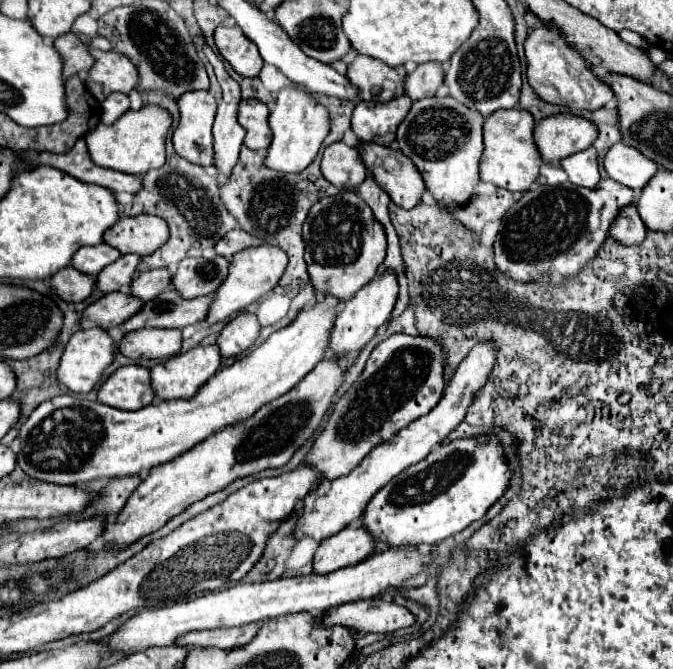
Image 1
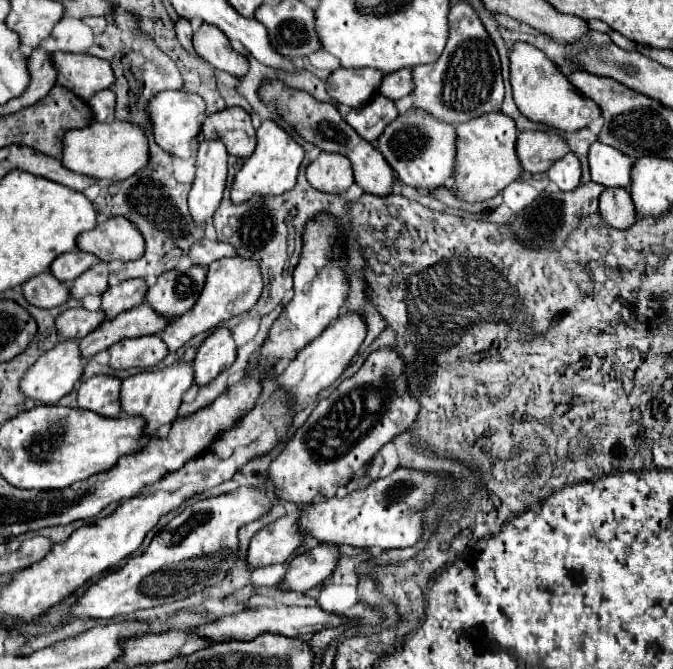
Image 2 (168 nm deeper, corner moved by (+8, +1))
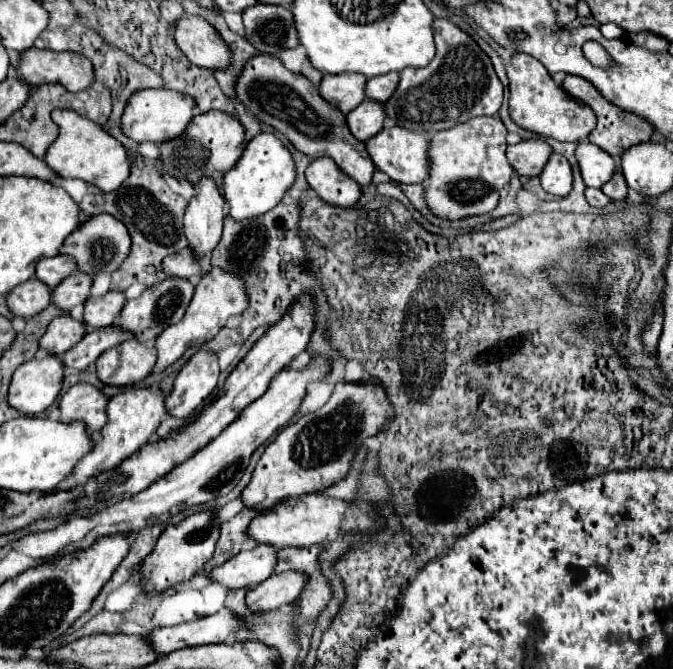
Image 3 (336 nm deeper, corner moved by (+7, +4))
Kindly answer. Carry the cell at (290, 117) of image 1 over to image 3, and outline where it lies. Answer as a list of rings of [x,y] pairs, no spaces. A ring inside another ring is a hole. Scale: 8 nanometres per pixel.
[[[271,132],[257,134],[247,144],[239,162],[225,174],[223,198],[227,200],[229,216],[233,216],[235,220],[245,220],[275,208],[279,200],[285,196],[285,192],[293,186],[295,178],[295,162],[287,146]]]

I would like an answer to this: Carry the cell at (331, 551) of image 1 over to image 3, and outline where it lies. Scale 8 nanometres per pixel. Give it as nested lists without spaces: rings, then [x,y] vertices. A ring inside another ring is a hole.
[[[297,570],[271,574],[265,582],[247,592],[247,606],[253,614],[263,614],[283,604],[291,604],[299,598],[307,582],[309,578],[305,578],[305,574],[297,574]]]

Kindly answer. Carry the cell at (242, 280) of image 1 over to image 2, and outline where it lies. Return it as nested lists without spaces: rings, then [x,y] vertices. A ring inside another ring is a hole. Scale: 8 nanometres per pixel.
[[[230,257],[216,261],[208,267],[206,273],[206,283],[204,289],[196,301],[196,305],[184,313],[184,317],[178,317],[176,321],[168,323],[166,329],[160,333],[164,343],[168,345],[168,351],[174,353],[180,347],[184,347],[194,335],[198,333],[210,333],[214,331],[222,321],[228,321],[236,315],[242,315],[250,311],[258,297],[262,293],[262,277],[260,277],[260,267],[252,259],[242,259],[242,257]]]

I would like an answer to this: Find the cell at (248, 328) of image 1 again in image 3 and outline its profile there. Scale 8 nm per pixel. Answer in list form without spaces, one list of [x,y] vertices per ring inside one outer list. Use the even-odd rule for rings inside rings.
[[[197,350],[175,378],[167,412],[177,418],[191,416],[215,390],[219,372],[219,356],[211,350]]]

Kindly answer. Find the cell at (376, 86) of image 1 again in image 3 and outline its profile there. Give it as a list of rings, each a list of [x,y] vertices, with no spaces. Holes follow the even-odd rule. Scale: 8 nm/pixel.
[[[325,74],[319,86],[319,94],[327,102],[335,104],[343,114],[347,114],[365,100],[365,82],[367,78],[363,74]]]

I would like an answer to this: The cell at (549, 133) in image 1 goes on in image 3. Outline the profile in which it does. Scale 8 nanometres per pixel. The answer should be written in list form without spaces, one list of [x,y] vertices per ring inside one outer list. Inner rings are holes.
[[[531,138],[523,140],[519,144],[507,146],[507,158],[509,164],[515,168],[517,174],[521,176],[539,176],[541,170],[545,168],[545,162],[553,154],[553,148],[541,140],[541,138]]]

